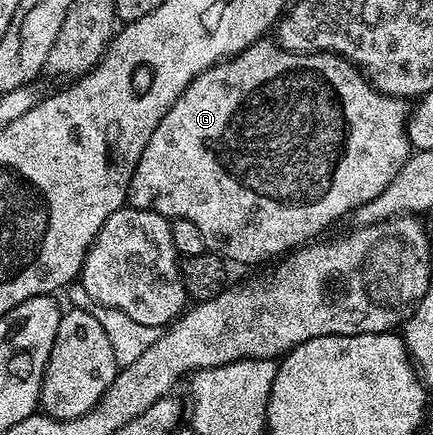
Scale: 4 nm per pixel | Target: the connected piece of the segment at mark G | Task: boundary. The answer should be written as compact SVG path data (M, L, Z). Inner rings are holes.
M259 40L250 44L234 57L217 62L206 72L202 72L174 100L174 104L162 116L158 128L150 132L150 140L146 140L146 148L142 148L142 156L136 161L134 176L128 185L127 205L135 210L153 210L161 218L185 218L190 220L202 232L205 247L211 253L219 254L229 263L241 262L244 266L252 266L255 262L264 262L275 254L287 255L307 243L320 233L331 222L351 215L362 204L374 200L394 176L406 164L410 147L408 145L408 115L410 106L403 98L395 98L375 90L372 83L364 77L359 68L331 52L309 52L296 54L293 50L284 50L275 41Z

